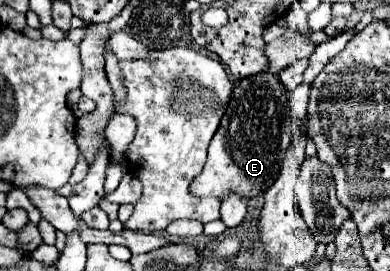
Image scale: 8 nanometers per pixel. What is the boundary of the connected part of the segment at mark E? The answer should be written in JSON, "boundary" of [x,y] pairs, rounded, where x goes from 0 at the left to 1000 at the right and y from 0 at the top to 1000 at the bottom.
{"boundary":[[[677,262],[605,299],[595,365],[538,528],[523,631],[487,683],[492,712],[569,734],[574,720],[605,705],[626,734],[641,734],[682,705],[718,638],[728,557],[749,520],[749,498],[744,351],[713,277]]]}

